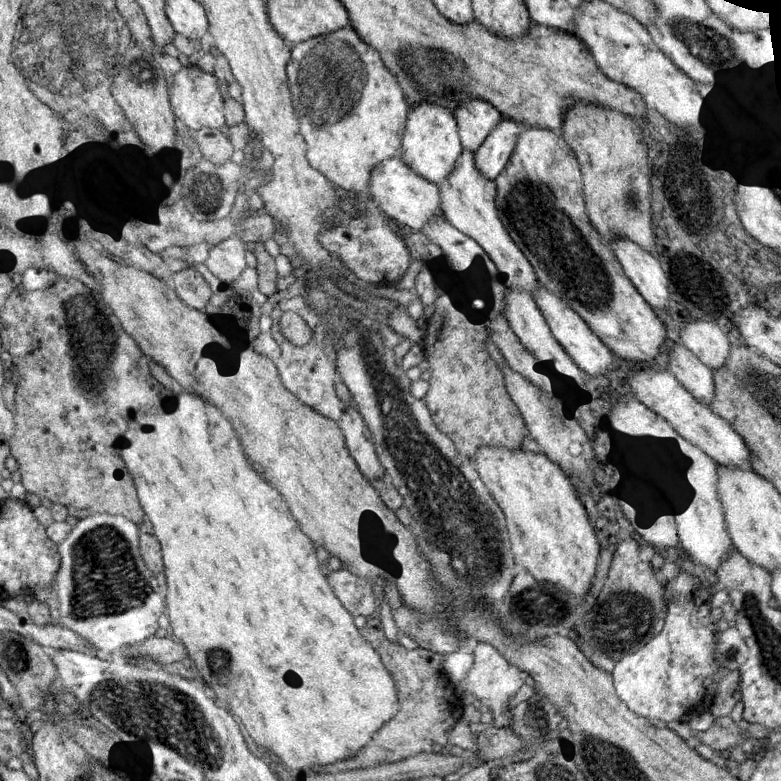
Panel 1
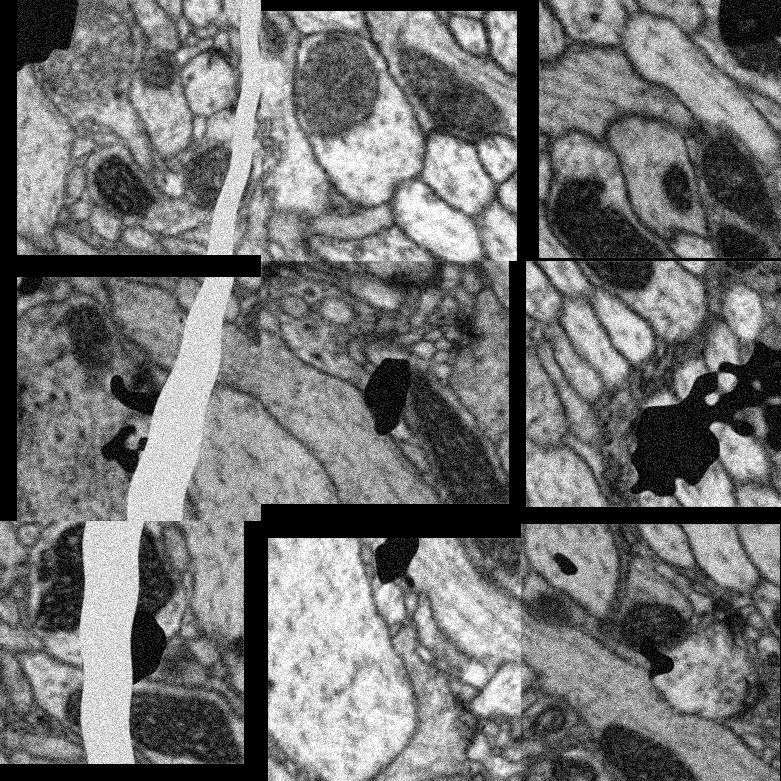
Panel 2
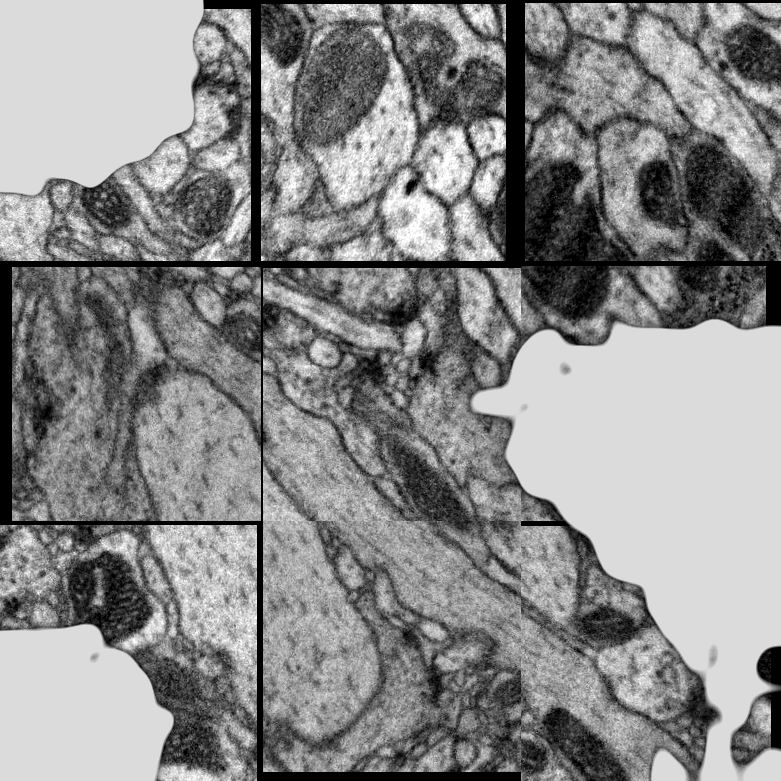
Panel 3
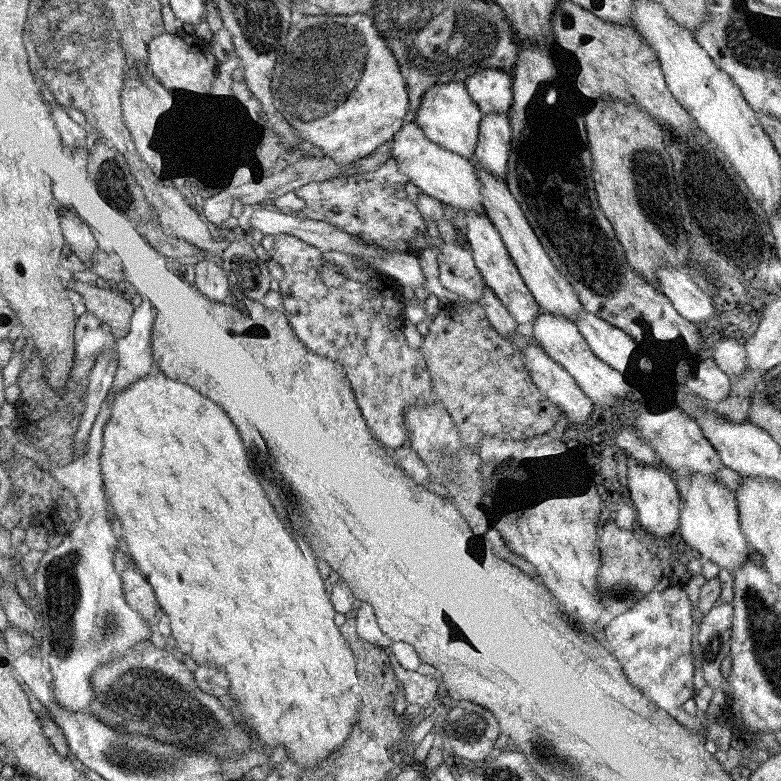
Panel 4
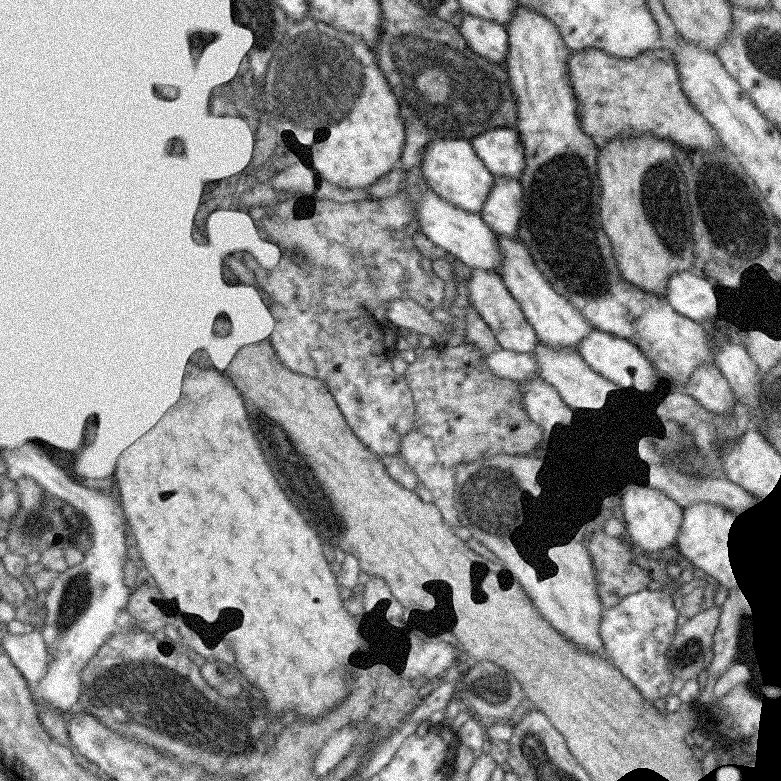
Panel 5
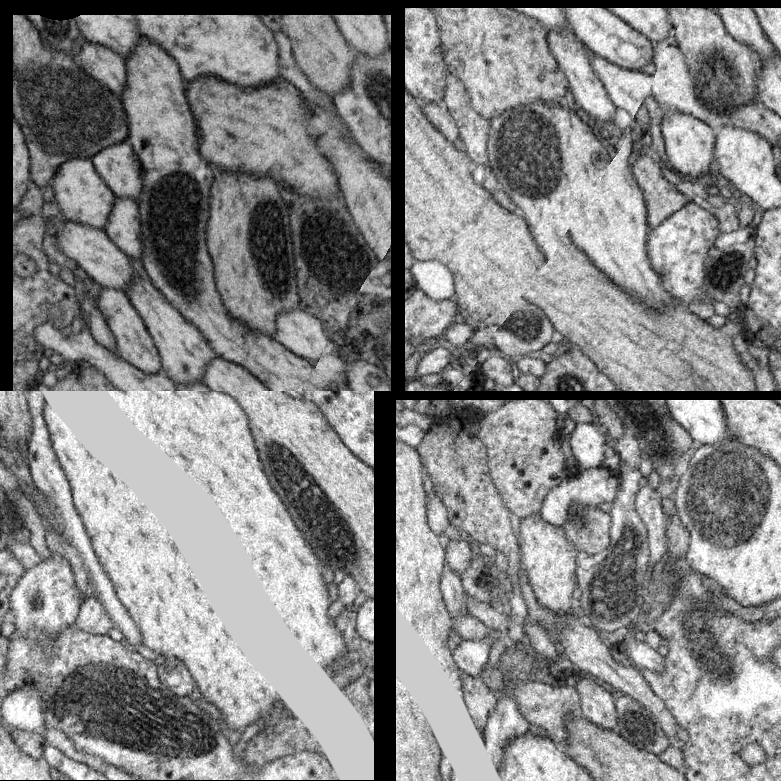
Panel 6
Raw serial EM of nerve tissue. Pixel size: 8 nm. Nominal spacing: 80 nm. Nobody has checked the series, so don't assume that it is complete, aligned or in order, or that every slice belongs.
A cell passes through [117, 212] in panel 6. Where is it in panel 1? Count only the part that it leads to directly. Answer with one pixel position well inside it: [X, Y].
[493, 155]

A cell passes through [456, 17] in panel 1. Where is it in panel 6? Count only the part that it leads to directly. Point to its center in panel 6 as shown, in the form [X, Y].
[101, 64]

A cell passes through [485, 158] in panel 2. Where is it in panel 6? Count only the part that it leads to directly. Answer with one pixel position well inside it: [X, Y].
[119, 167]

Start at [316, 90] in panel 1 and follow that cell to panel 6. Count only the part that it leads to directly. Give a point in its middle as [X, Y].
[747, 531]

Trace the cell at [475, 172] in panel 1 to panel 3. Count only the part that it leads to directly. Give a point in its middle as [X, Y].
[471, 241]

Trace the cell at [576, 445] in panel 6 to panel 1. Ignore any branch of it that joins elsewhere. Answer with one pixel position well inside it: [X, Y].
[185, 14]

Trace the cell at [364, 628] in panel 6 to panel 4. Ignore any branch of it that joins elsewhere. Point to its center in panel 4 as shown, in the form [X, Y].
[370, 629]

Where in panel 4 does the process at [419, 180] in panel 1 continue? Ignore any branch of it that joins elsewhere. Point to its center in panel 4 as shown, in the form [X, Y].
[443, 175]

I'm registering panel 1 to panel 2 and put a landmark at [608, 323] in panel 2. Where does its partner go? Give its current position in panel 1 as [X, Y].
[566, 342]

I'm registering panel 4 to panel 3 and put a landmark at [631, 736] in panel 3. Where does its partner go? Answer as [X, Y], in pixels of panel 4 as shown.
[637, 723]

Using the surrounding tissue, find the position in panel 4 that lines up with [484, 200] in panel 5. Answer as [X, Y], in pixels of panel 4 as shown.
[477, 147]

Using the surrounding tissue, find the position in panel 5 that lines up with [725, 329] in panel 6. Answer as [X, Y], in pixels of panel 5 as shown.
[670, 720]

